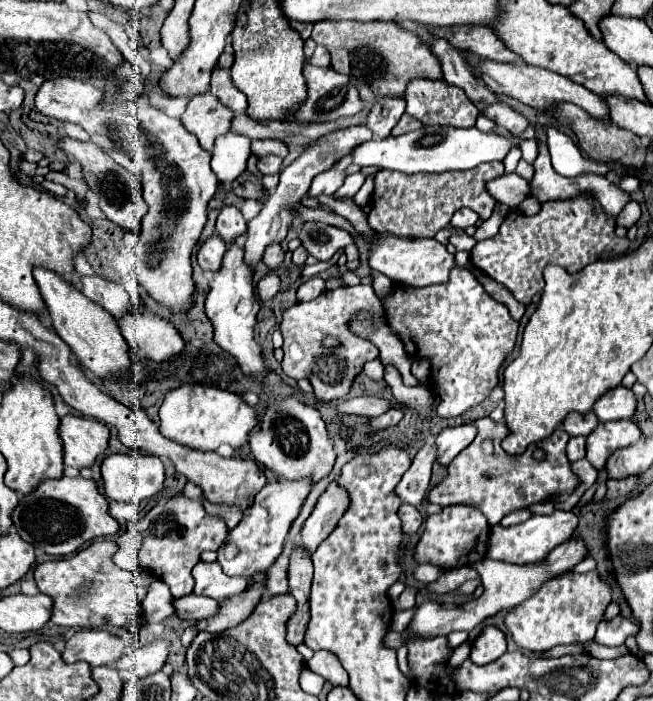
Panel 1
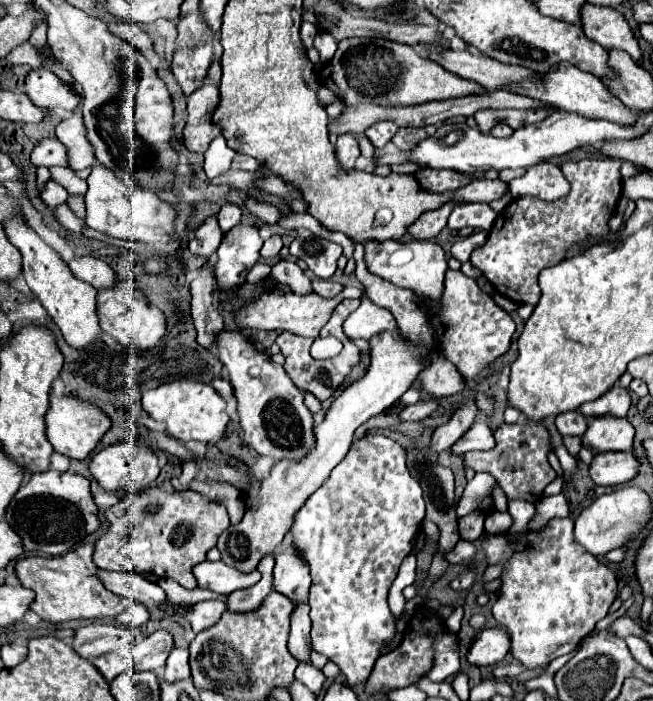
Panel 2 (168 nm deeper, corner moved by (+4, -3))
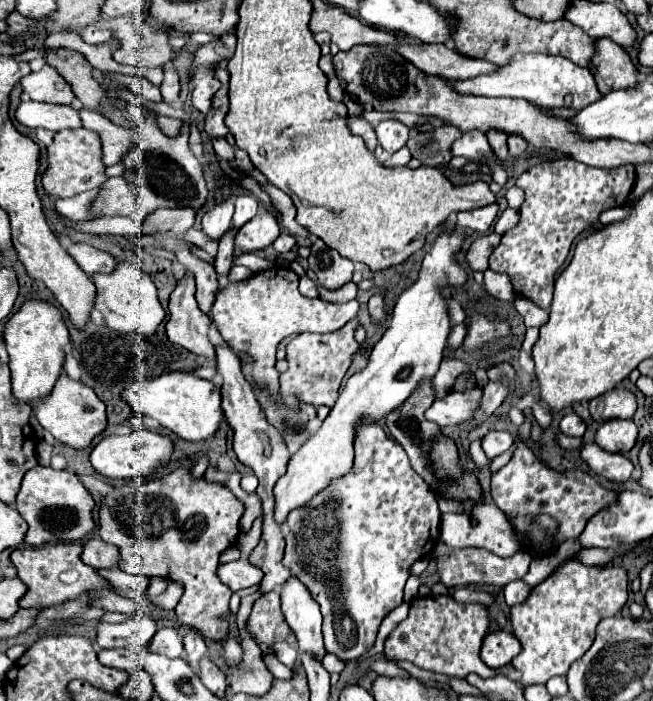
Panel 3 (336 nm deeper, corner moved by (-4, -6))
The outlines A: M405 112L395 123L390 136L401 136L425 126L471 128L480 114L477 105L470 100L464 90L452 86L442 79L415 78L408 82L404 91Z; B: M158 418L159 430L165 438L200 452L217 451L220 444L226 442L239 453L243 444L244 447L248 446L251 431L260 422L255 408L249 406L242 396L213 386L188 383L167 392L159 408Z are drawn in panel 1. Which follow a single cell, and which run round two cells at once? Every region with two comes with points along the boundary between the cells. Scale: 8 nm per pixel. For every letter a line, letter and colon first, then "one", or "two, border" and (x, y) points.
A: two, border (404, 113), (414, 117), (423, 126)
B: one

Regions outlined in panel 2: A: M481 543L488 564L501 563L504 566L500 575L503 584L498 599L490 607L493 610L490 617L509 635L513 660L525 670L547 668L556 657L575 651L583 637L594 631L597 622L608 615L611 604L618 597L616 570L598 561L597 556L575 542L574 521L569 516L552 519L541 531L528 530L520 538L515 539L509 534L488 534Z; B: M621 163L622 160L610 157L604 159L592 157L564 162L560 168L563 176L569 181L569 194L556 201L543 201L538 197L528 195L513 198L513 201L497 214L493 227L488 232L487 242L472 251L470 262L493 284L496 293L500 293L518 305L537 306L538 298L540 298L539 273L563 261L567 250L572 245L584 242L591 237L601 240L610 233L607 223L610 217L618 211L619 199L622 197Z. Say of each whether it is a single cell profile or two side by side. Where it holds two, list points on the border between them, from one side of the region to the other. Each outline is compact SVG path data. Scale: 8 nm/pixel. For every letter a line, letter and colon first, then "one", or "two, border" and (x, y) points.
A: one
B: one

